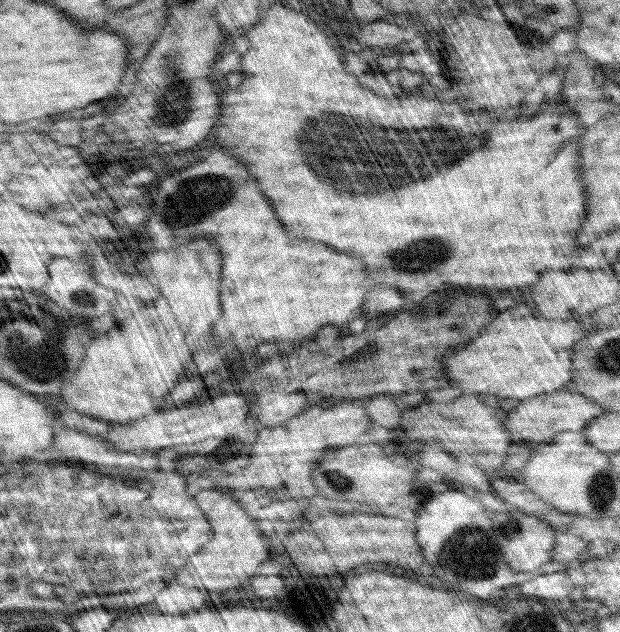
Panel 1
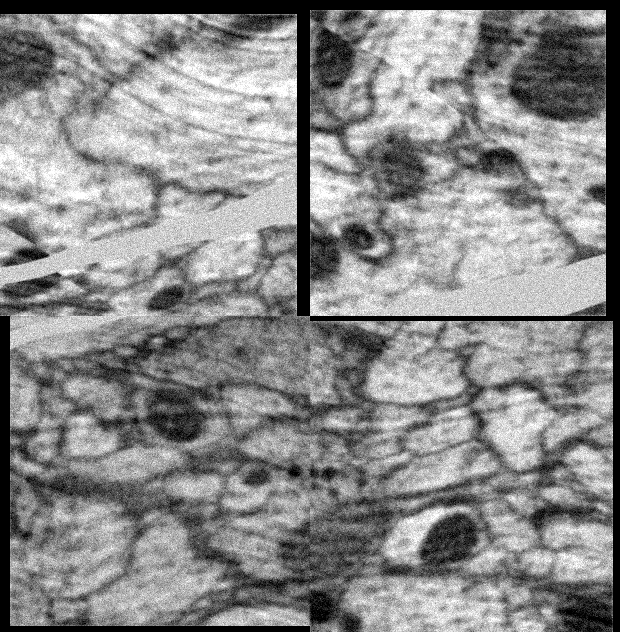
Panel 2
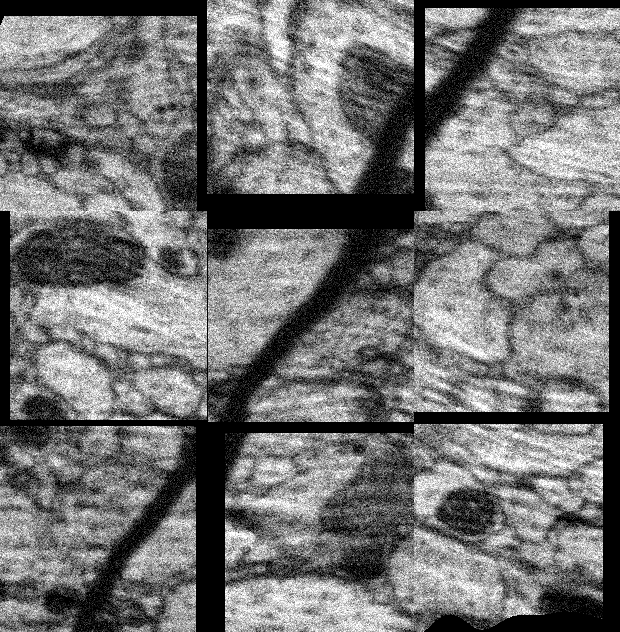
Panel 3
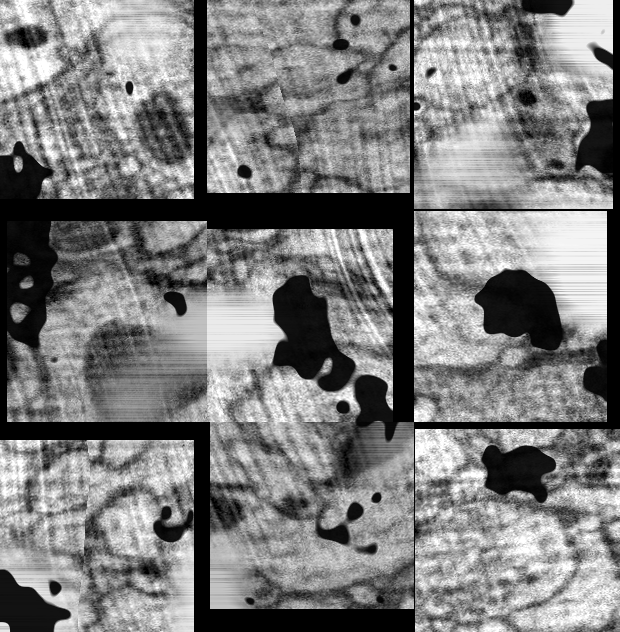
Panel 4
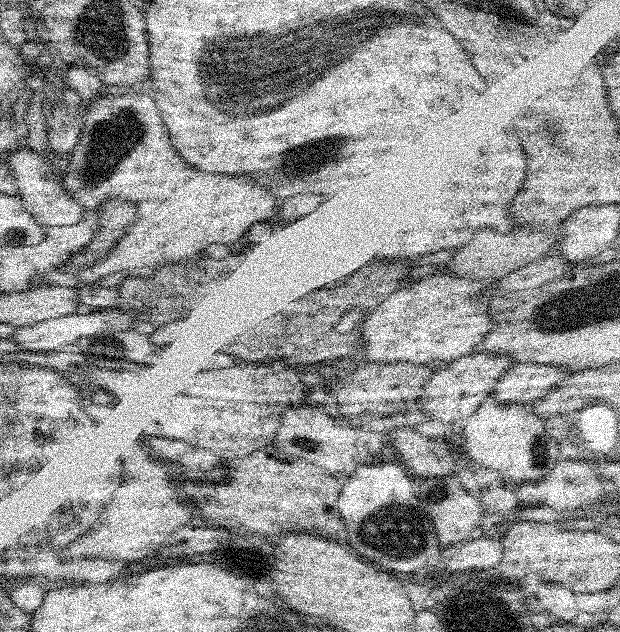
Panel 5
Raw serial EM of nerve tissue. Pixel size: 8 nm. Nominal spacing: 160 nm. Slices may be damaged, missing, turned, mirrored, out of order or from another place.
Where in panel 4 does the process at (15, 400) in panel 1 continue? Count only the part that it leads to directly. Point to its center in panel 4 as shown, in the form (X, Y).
(433, 450)

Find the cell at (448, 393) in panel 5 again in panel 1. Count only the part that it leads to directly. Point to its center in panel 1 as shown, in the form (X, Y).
(539, 420)

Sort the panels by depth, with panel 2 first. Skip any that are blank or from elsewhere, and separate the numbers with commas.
2, 3, 4, 5, 1

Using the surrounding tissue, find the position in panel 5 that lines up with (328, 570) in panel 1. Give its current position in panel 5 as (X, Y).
(272, 527)

